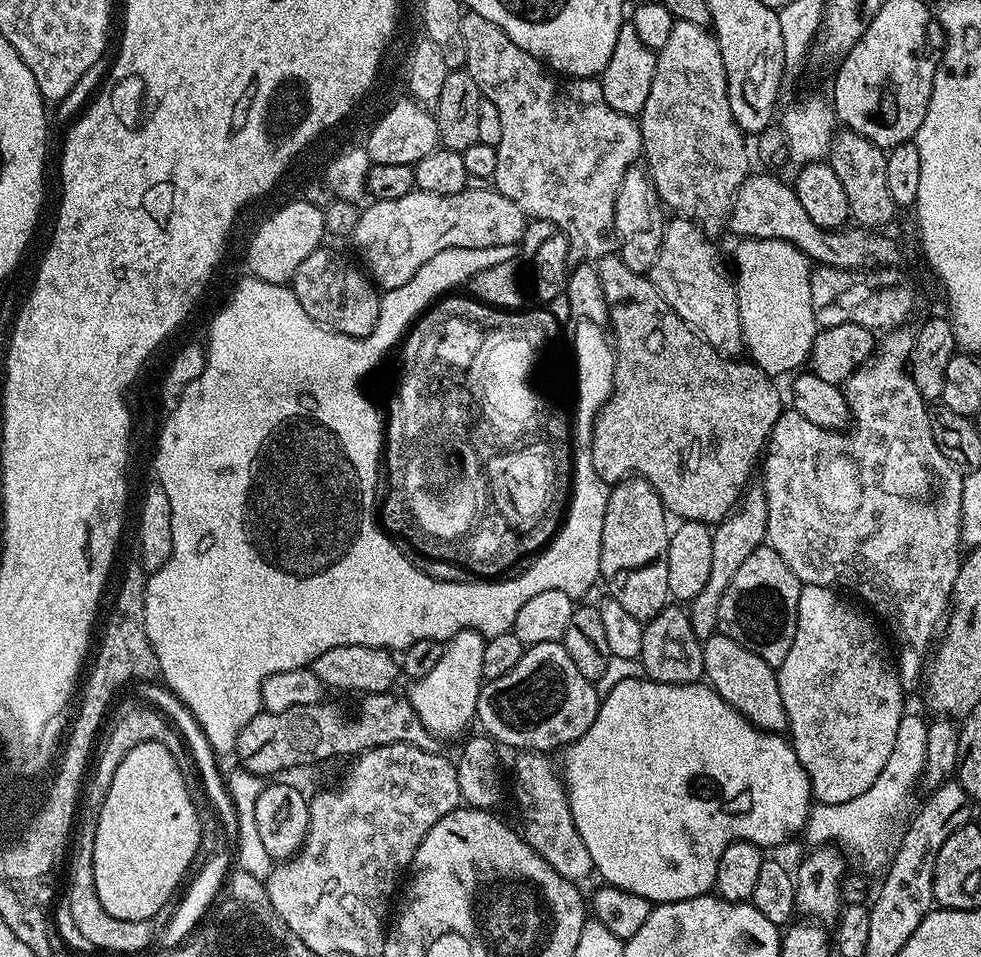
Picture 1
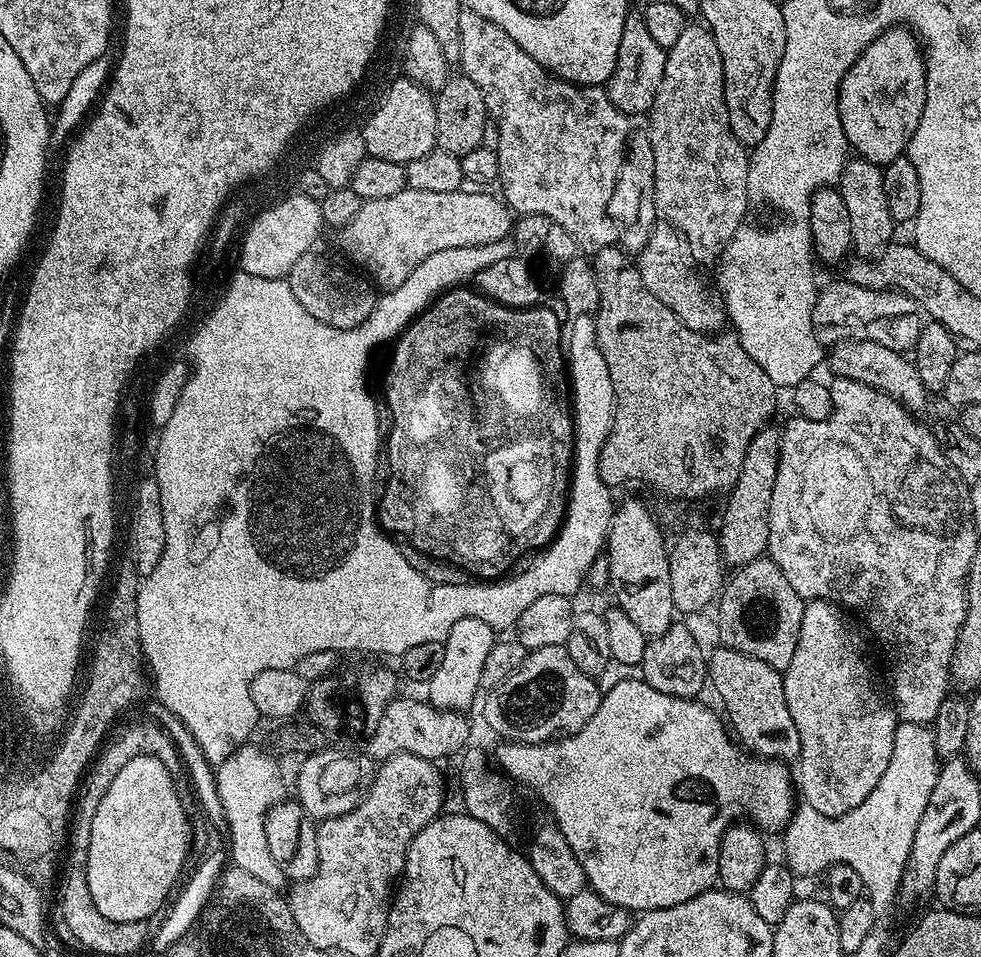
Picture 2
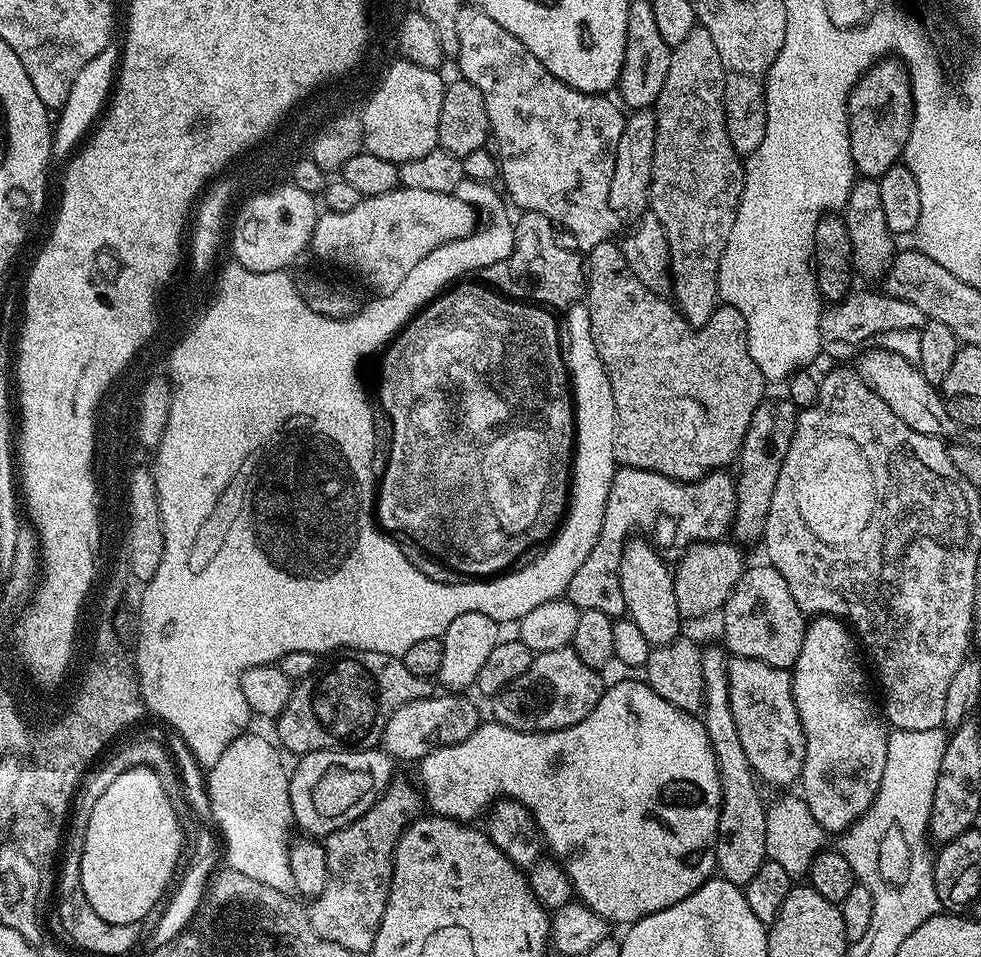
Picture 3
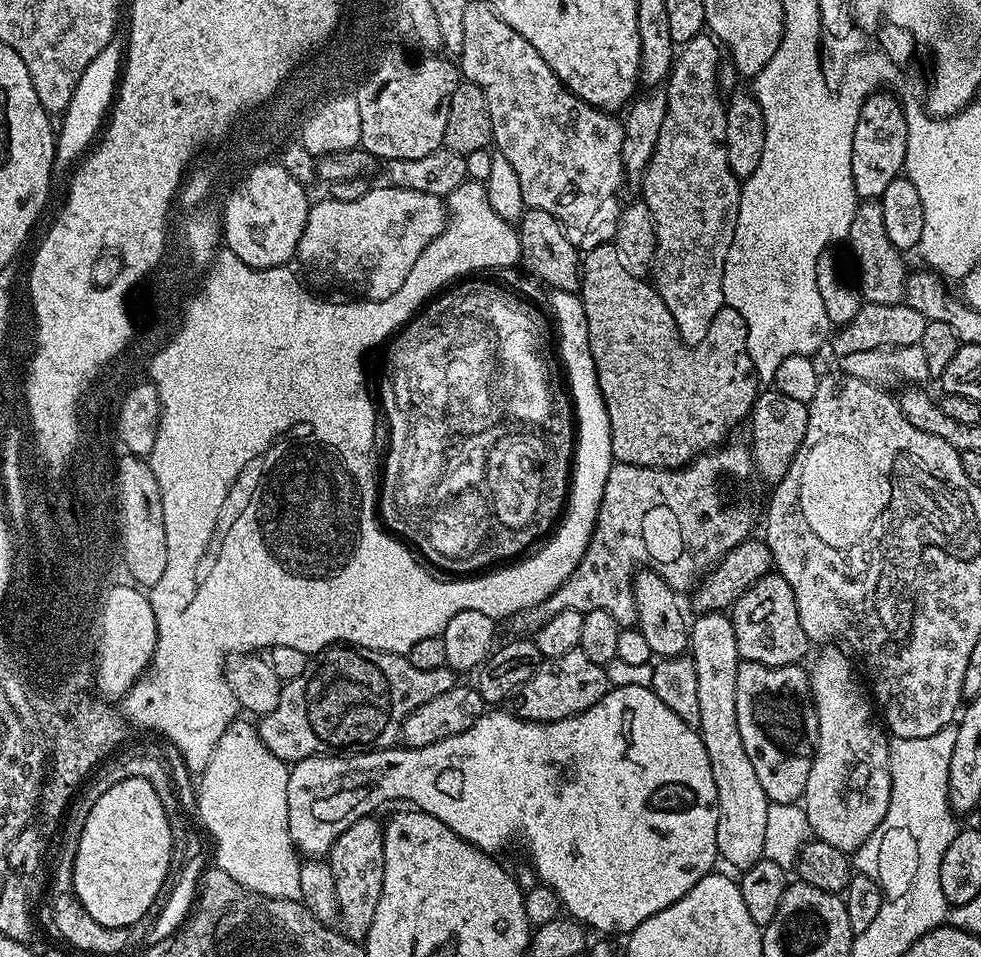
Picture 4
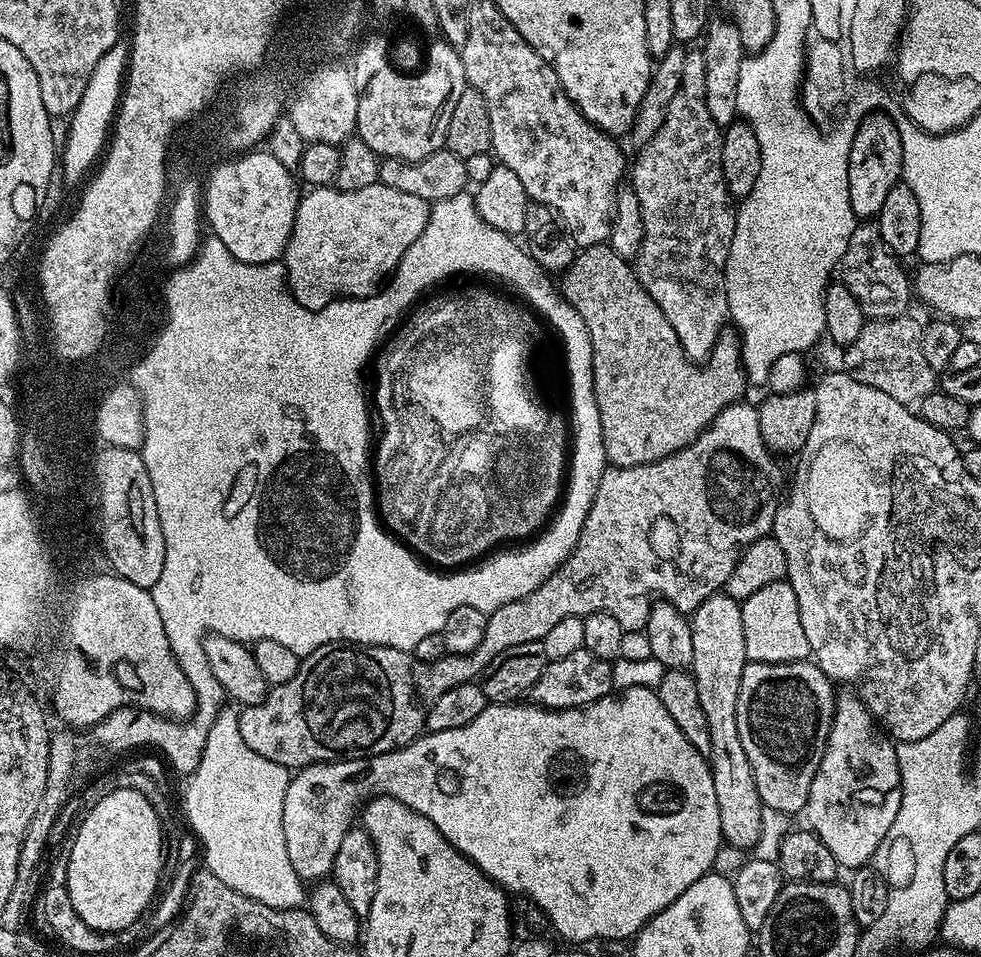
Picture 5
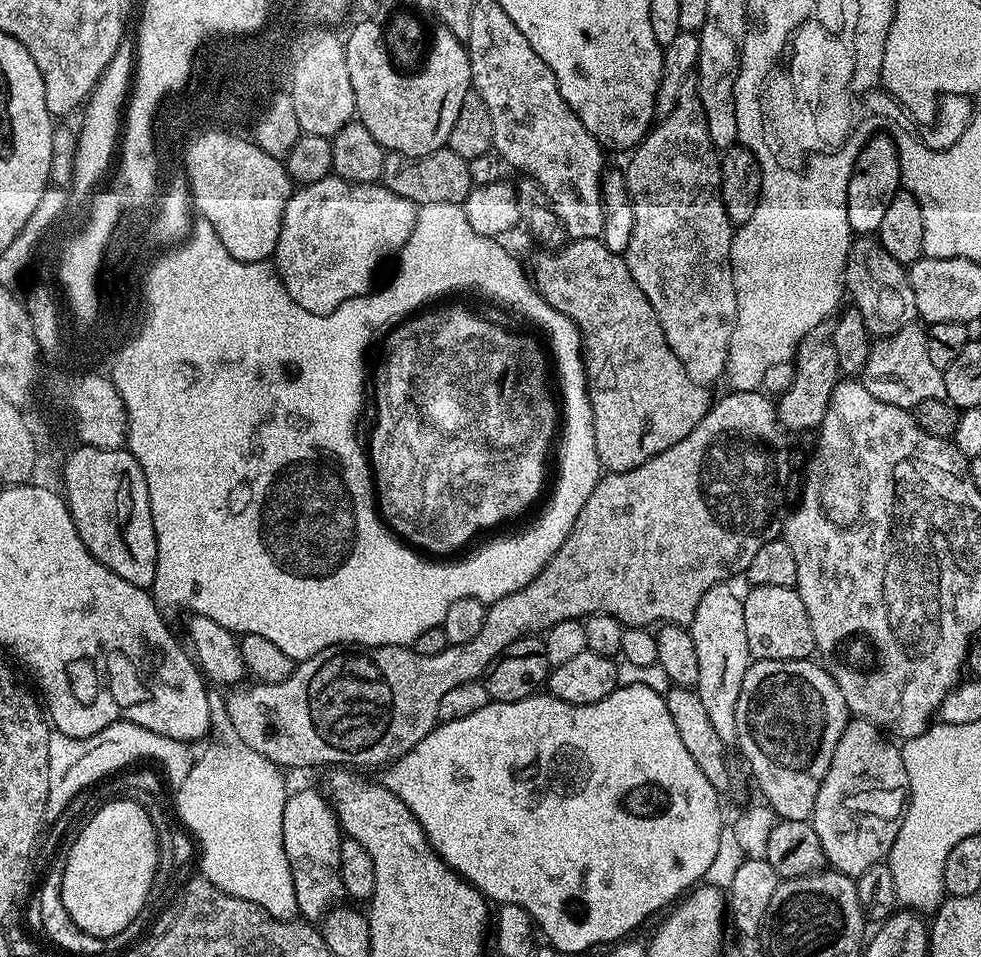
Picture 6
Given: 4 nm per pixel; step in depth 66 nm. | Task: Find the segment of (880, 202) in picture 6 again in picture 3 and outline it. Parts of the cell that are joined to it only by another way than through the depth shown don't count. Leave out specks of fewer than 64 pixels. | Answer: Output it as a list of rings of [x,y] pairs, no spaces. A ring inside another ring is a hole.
[[[896,58],[877,59],[876,63],[864,75],[861,75],[860,80],[853,86],[852,92],[849,94],[848,131],[854,134],[854,168],[861,177],[878,178],[882,174],[886,174],[886,170],[890,170],[890,166],[894,166],[903,157],[904,147],[912,133],[912,83],[908,80],[907,67],[900,60]]]

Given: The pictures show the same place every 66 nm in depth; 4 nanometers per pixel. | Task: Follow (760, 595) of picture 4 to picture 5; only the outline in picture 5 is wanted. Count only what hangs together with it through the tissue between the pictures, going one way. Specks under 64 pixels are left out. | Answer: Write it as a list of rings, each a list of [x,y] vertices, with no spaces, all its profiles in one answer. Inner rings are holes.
[[[787,579],[770,582],[770,586],[762,586],[762,590],[743,600],[740,609],[742,635],[746,638],[746,654],[749,661],[781,664],[809,659],[806,634],[802,631],[802,614],[798,614],[798,598],[794,598],[794,590]]]

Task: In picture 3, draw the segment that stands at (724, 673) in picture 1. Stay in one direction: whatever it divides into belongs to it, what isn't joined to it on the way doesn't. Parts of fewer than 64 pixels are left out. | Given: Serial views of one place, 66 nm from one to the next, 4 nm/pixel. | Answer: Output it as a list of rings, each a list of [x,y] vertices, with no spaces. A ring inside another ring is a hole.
[[[732,656],[728,662],[728,682],[734,726],[738,726],[738,738],[742,738],[742,750],[750,758],[752,771],[763,783],[765,780],[768,784],[795,785],[806,762],[806,734],[794,700],[791,671],[754,658]]]

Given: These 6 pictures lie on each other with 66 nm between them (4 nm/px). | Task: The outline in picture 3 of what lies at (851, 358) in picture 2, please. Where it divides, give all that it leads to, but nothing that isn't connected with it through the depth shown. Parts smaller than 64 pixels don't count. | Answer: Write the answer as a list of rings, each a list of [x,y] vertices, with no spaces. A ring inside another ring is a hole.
[[[871,347],[859,353],[860,361],[854,364],[854,370],[860,375],[860,380],[910,426],[910,430],[918,430],[918,434],[938,436],[945,442],[952,442],[961,435],[962,429],[954,418],[950,418],[948,406],[941,389],[931,384],[920,372],[919,367],[913,361],[907,360],[902,354],[891,352],[885,348]]]

